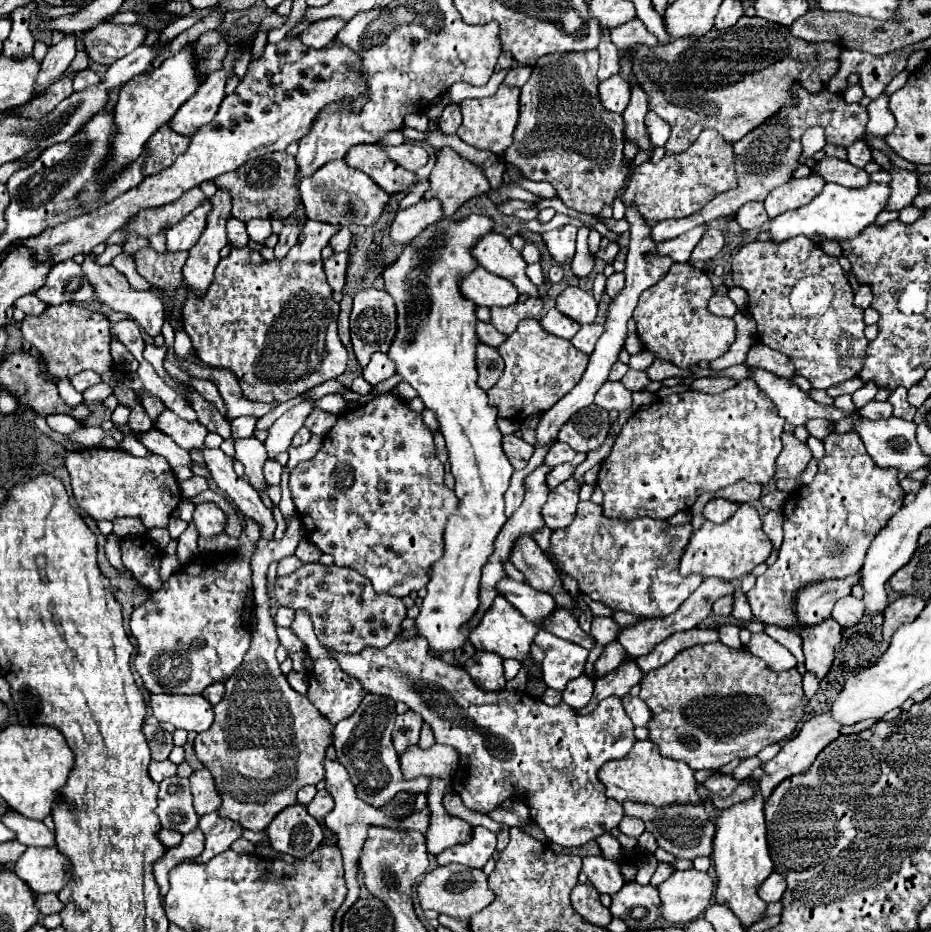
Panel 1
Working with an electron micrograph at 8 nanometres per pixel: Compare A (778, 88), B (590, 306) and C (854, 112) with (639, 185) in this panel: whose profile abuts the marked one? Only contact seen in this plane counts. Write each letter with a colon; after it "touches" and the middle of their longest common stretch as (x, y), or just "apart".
A: touches (697, 137)
B: apart
C: touches (715, 195)

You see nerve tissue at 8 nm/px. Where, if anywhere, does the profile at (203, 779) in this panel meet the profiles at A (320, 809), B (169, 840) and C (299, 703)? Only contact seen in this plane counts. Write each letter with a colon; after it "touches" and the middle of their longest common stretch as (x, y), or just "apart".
A: apart
B: apart
C: touches (215, 786)

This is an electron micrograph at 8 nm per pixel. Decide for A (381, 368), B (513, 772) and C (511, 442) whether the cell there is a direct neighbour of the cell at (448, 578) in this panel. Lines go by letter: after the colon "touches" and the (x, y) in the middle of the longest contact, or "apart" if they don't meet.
A: touches (392, 361)
B: touches (428, 645)
C: touches (505, 454)

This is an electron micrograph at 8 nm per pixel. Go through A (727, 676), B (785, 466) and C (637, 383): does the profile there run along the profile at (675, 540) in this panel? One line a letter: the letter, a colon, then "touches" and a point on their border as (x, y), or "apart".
A: apart
B: apart
C: apart

